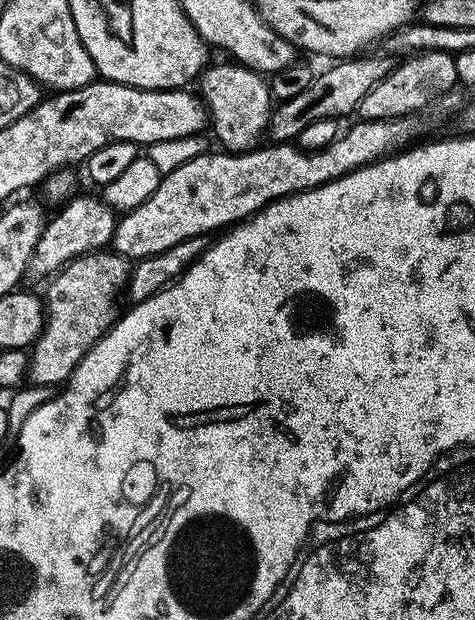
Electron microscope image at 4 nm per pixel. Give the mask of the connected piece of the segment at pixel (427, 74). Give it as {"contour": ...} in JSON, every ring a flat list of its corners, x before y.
{"contour":[[444,50,413,53,397,61,396,67,362,97,358,107,359,117,364,120,386,120,427,111,431,102,439,103,445,94,457,89,457,76,456,59,451,53]]}

